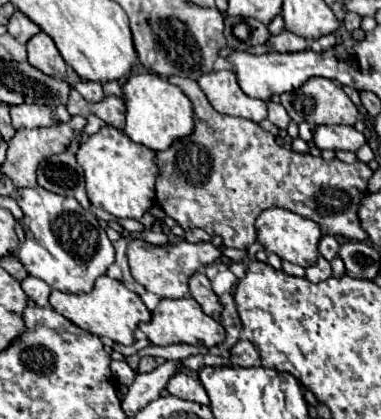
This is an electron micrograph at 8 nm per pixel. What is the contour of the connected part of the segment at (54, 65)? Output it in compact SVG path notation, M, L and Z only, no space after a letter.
M38 32L36 36L32 36L26 48L28 48L28 62L34 68L58 80L66 78L66 62L60 56L54 40L46 32Z

